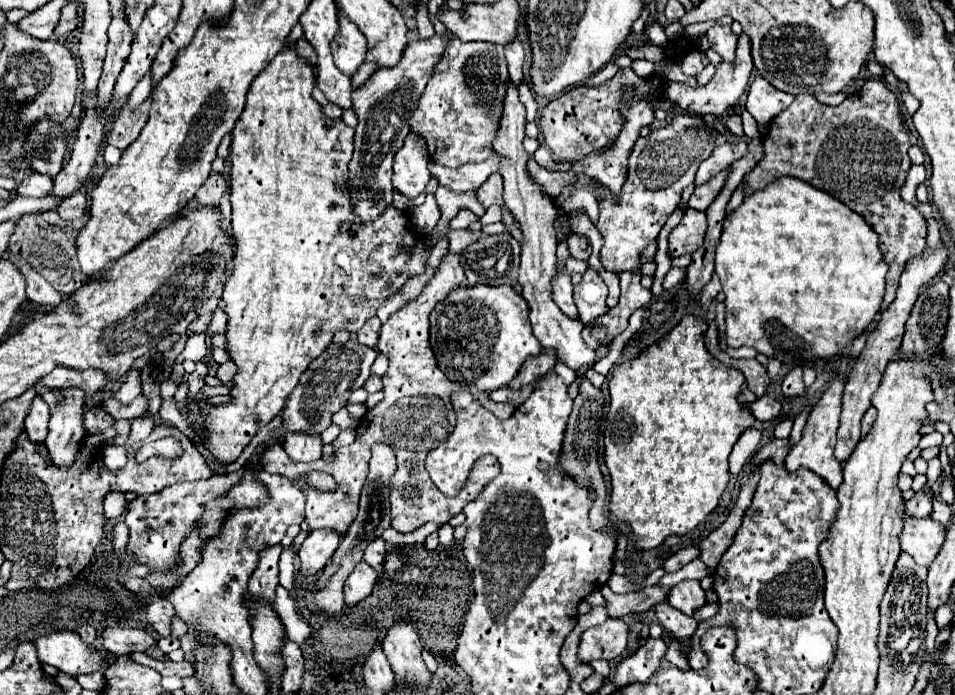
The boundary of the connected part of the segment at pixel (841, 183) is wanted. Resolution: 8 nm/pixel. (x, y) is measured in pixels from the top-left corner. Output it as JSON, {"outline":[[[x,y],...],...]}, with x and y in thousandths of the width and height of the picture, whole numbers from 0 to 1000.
{"outline":[[[909,112],[907,121],[880,153],[865,153],[848,135],[836,135],[831,147],[806,176],[798,196],[800,227],[779,256],[779,282],[802,271],[819,253],[829,253],[867,276],[905,311],[919,334],[924,368],[932,383],[928,397],[928,440],[938,429],[947,380],[965,365],[970,354],[970,314],[942,282],[955,239],[951,227],[953,201],[942,167],[940,138],[919,112]]]}

